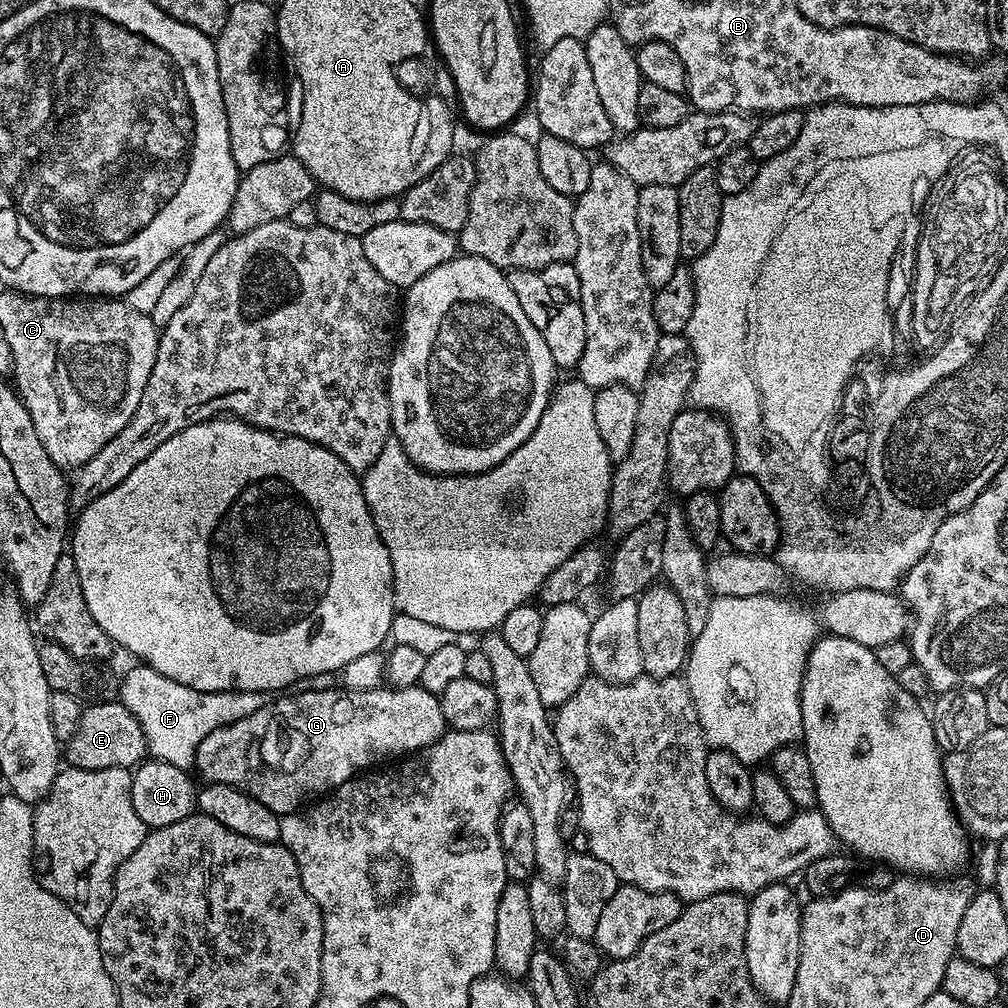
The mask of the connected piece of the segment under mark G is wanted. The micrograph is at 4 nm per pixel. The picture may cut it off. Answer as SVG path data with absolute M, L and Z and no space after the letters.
M321 686L313 692L280 694L262 706L262 710L254 710L254 714L246 718L238 718L238 722L214 730L214 734L206 734L206 738L202 738L202 746L198 746L196 751L194 765L195 771L200 771L201 781L240 788L277 816L289 816L292 812L301 811L309 802L327 796L353 776L371 769L372 763L380 766L391 756L400 758L418 752L440 739L446 731L440 697L425 688L379 686L362 692L339 691Z

